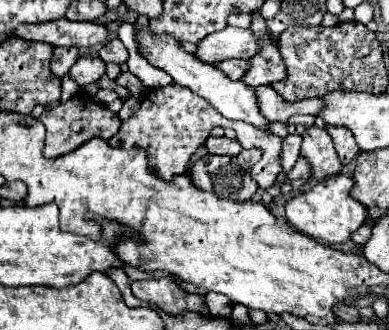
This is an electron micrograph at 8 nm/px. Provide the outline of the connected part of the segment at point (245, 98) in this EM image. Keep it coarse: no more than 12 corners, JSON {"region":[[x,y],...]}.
{"region":[[135,28],[139,54],[225,118],[269,128],[255,88],[173,36]]}

